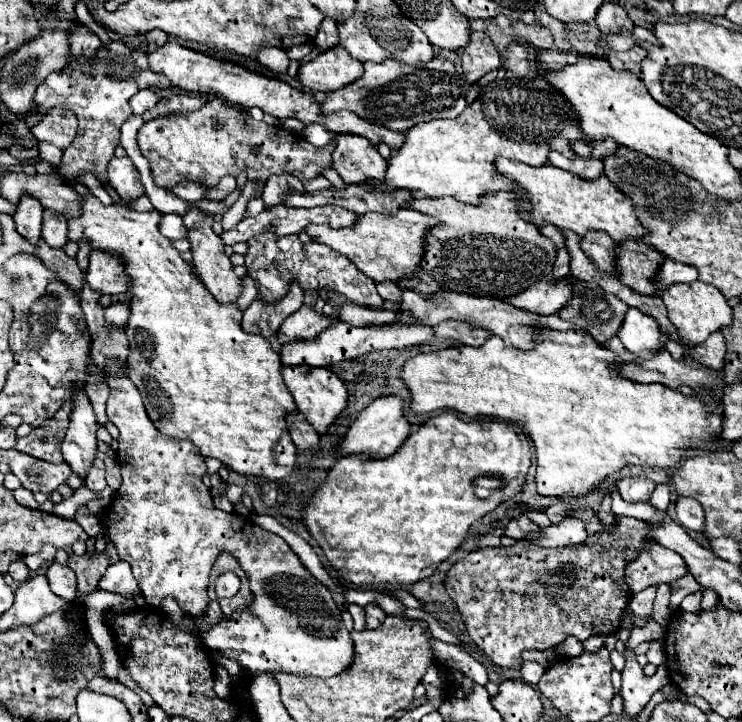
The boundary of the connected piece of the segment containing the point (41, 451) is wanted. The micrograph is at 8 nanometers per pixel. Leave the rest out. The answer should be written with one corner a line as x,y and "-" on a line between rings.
65,402
45,426
33,428
31,434
17,438
15,448
23,454
29,454
47,462
61,462
61,442
69,421
69,412
71,412
71,404

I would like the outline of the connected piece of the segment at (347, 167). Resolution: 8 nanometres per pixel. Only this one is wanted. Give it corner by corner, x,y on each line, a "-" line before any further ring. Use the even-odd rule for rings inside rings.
335,134
333,140
333,168
345,184
361,184
367,178
383,180
387,162
367,138
357,134

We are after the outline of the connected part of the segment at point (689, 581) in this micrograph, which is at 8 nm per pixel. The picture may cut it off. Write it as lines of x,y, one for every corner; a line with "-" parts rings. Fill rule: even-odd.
685,574
685,576
677,578
677,580
671,582
669,586
671,586
671,604
669,604
669,610
671,610
671,612
679,610
679,604
681,604
681,600
683,600
687,594
701,590
701,586
695,582
695,578
693,578
691,574

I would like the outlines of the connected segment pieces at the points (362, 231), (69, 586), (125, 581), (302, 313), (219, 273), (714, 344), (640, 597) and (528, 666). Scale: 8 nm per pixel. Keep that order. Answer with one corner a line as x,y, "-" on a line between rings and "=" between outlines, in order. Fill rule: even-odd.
399,208
395,214
389,212
367,212
357,216
357,222
349,228
331,228
329,224
311,224
305,232
311,240
327,244
335,252
347,256
363,274
373,278
375,282
389,280
397,282
413,274
419,268
423,254
423,232
431,224
437,224
435,218
415,212
411,208
=
51,562
47,566
47,572
45,572
49,584
51,584
51,590
65,598
65,600
75,600
79,596
79,590
77,590
77,576
71,568
59,564
59,562
=
115,562
107,568
99,582
99,590
107,590
125,598
133,598
137,608
147,608
149,604
145,602
143,594
139,592
137,580
131,574
131,566
127,562
=
303,306
299,312
291,314
283,326
279,328
279,342
287,344
287,340
301,340
301,338
315,338
319,332
331,328
333,324
341,322
337,316
325,316
323,312
315,310
313,306
=
191,208
185,216
183,216
183,224
187,226
189,230
189,244
191,244
191,254
193,254
193,268
199,272
199,278
203,280
203,284
207,286
207,290
219,300
219,302
225,302
225,300
237,300
241,288
241,280
233,274
233,264
231,260
227,258
225,254
225,248
223,248
223,242
221,238
213,232
213,214
207,214
207,212
201,212
199,208
=
717,330
713,332
705,342
693,346
693,348
685,348
687,356
691,356
697,364
703,364
707,368
715,368
721,370
723,368
723,358
725,358
725,338
723,334
=
655,586
645,588
639,594
633,594
629,606
633,610
633,616
643,618
643,620
651,620
651,612
653,612
653,600
655,600
=
523,662
521,664
521,678
531,686
535,686
539,682
543,672
545,672
545,668
541,664
537,664
537,662

